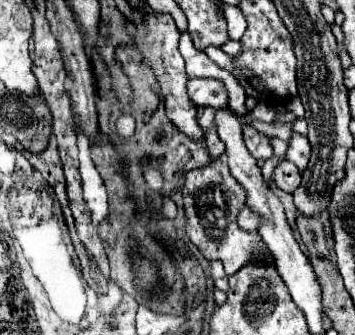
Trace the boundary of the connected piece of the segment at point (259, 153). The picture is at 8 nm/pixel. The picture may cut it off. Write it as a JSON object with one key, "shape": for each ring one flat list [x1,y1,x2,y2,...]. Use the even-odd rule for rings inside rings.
{"shape":[[250,124,242,128,244,134,244,144,248,148,248,152,258,160,258,158,270,158,272,156,272,146,270,146,270,138,262,132,258,132,256,128,252,128]]}

